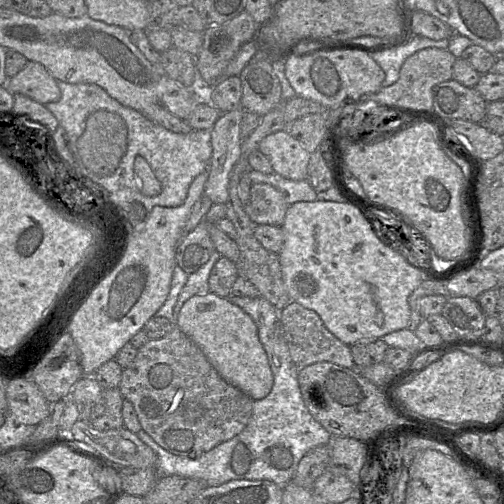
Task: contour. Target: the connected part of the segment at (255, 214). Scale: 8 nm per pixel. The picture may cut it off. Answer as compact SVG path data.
M266 183L252 184L250 200L244 206L247 215L255 225L273 226L283 224L288 207L285 195Z

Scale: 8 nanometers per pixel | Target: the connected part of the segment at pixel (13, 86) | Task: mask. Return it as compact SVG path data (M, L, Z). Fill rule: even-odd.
M33 61L9 78L5 87L13 94L23 94L44 105L61 98L57 80L42 64Z

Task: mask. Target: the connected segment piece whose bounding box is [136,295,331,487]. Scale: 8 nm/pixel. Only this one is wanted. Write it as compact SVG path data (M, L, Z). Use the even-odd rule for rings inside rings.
M230 295L228 298L249 314L257 326L259 340L267 354L274 378L269 394L263 399L254 400L250 421L238 435L197 458L166 451L143 429L136 435L157 455L158 476L196 478L203 480L207 486L240 479L270 480L283 487L292 480L302 457L315 447L327 445L331 434L312 417L303 401L298 382L299 368L291 358L280 311L262 296L251 298Z

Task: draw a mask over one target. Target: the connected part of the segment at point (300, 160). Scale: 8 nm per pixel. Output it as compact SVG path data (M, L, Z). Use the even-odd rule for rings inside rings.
M288 130L266 136L258 149L269 159L275 173L290 180L308 180L307 168L311 154Z

